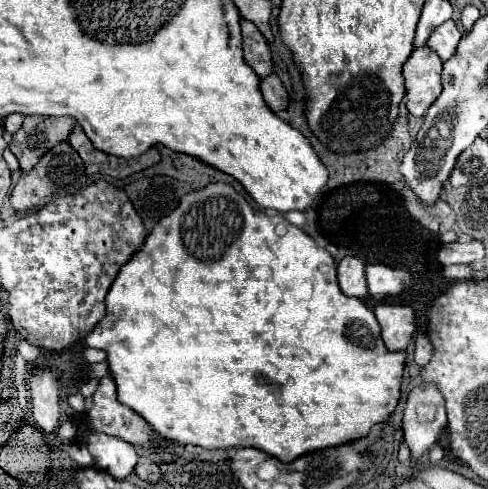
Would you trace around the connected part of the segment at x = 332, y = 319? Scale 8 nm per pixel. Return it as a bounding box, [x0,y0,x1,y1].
[87,182,405,462]

